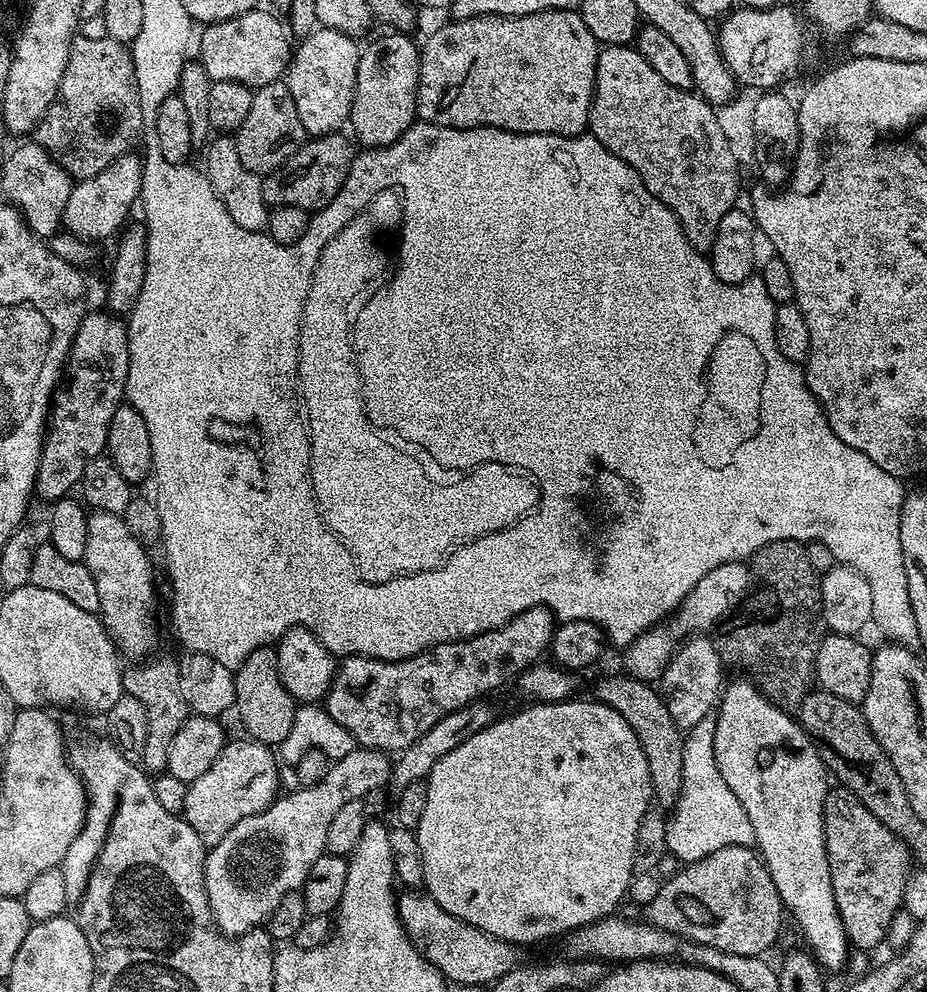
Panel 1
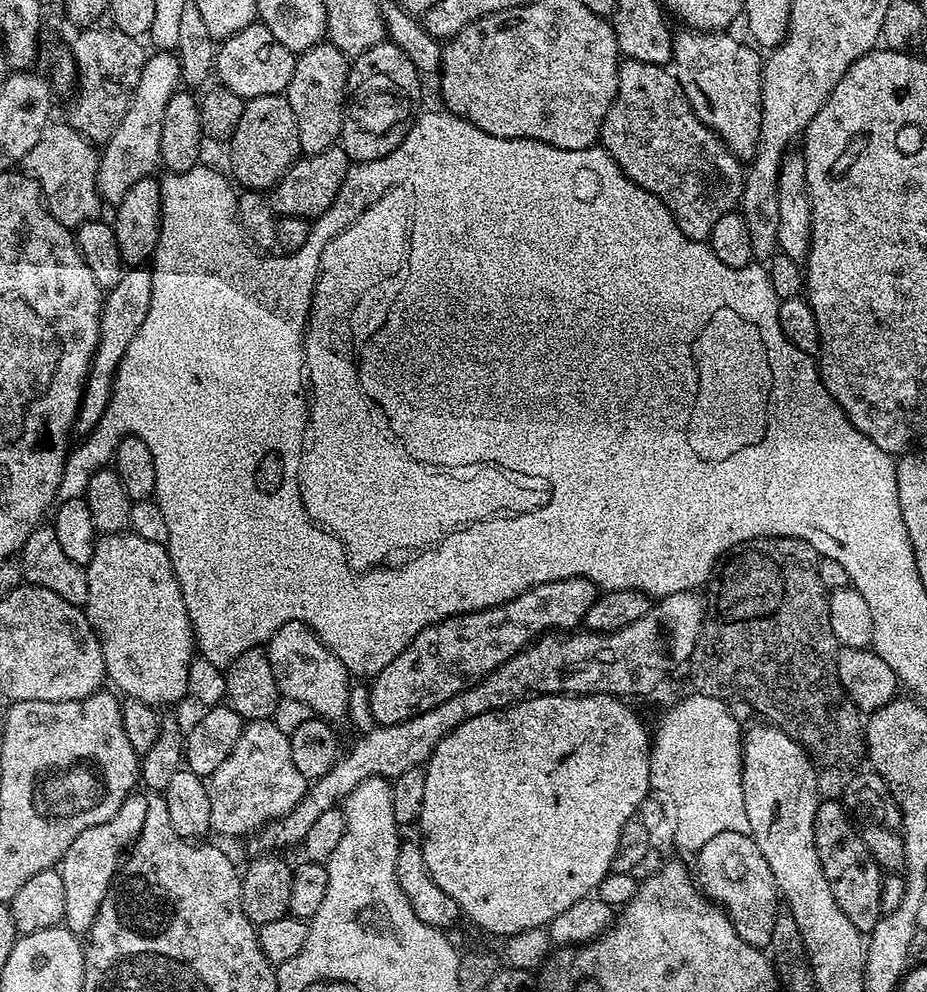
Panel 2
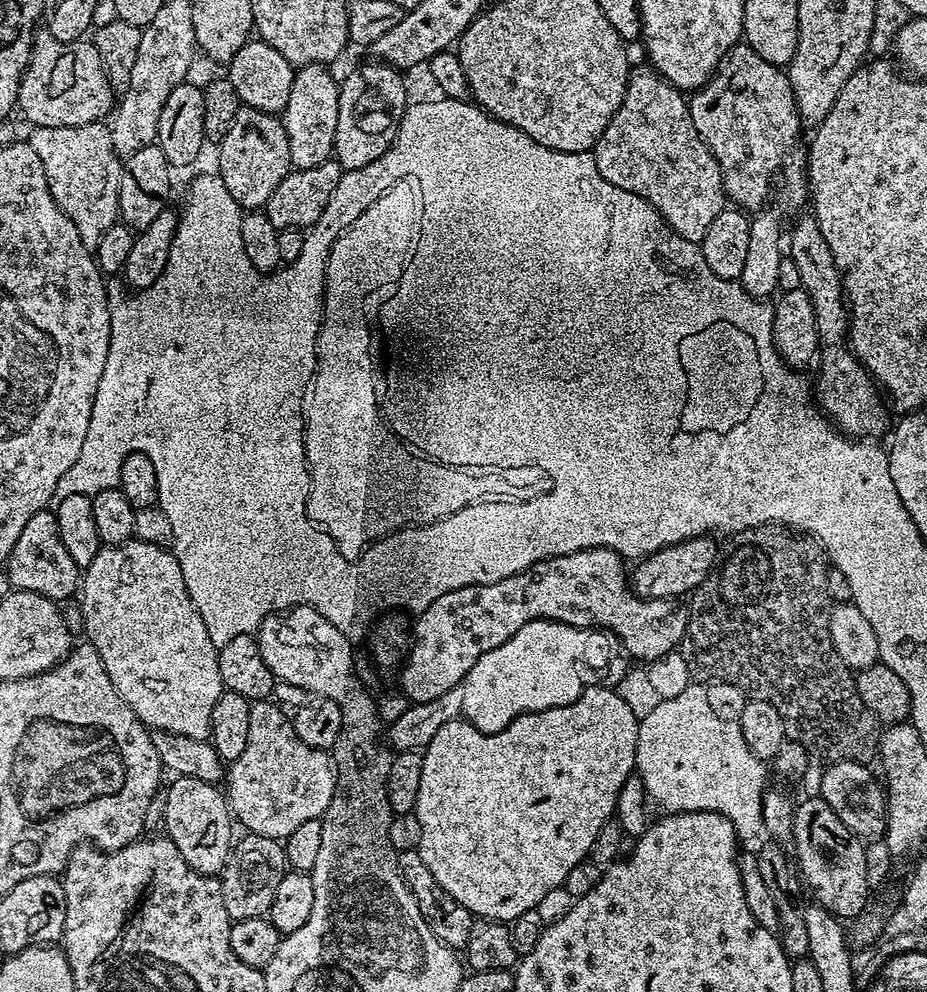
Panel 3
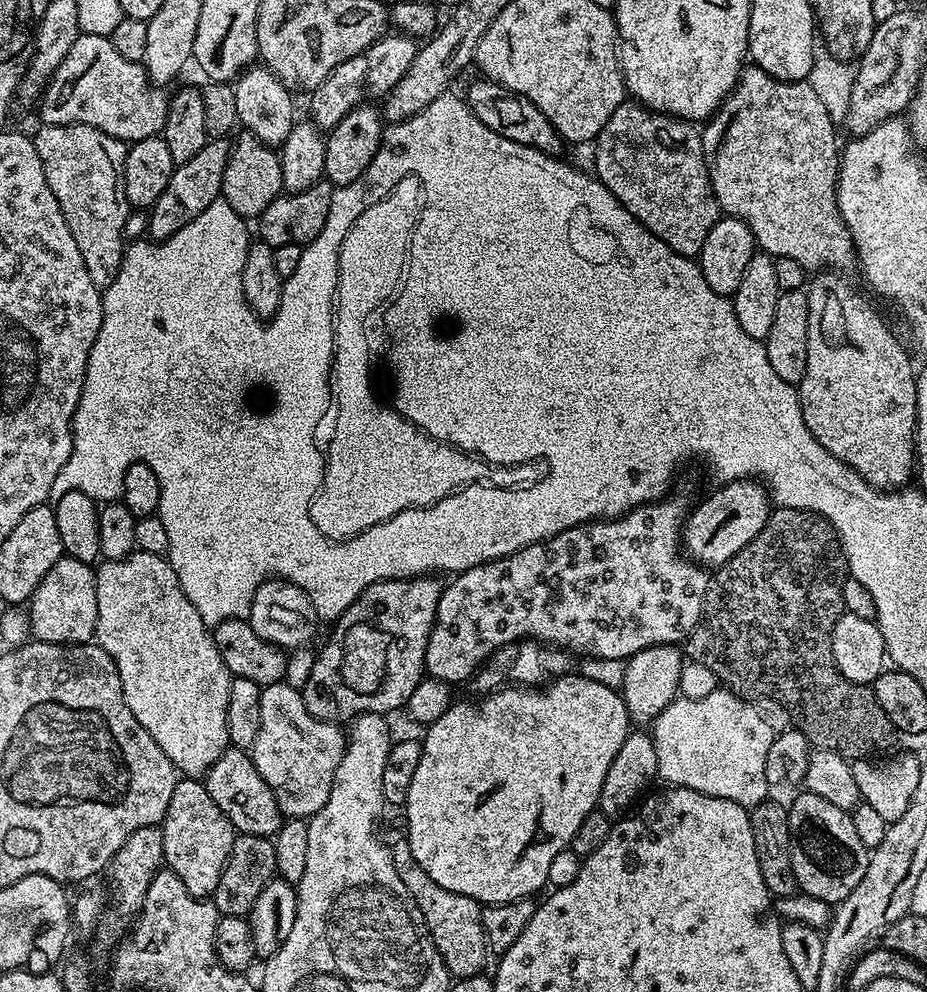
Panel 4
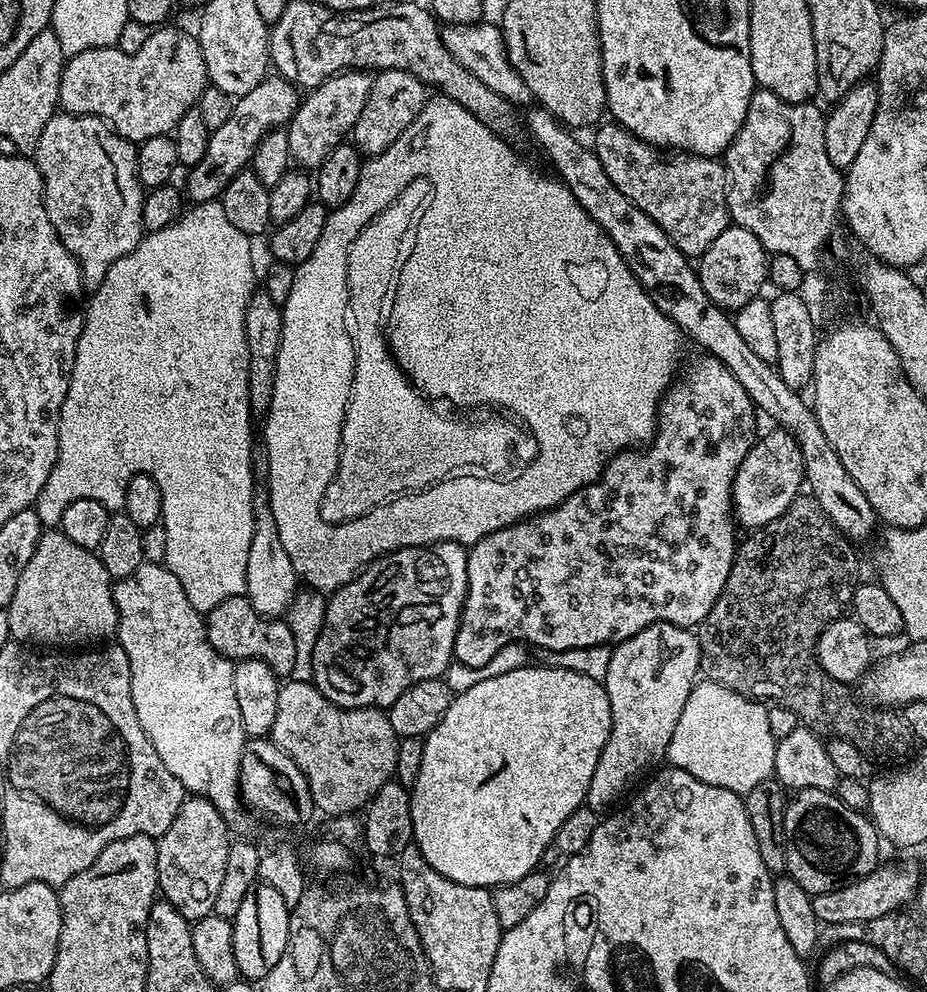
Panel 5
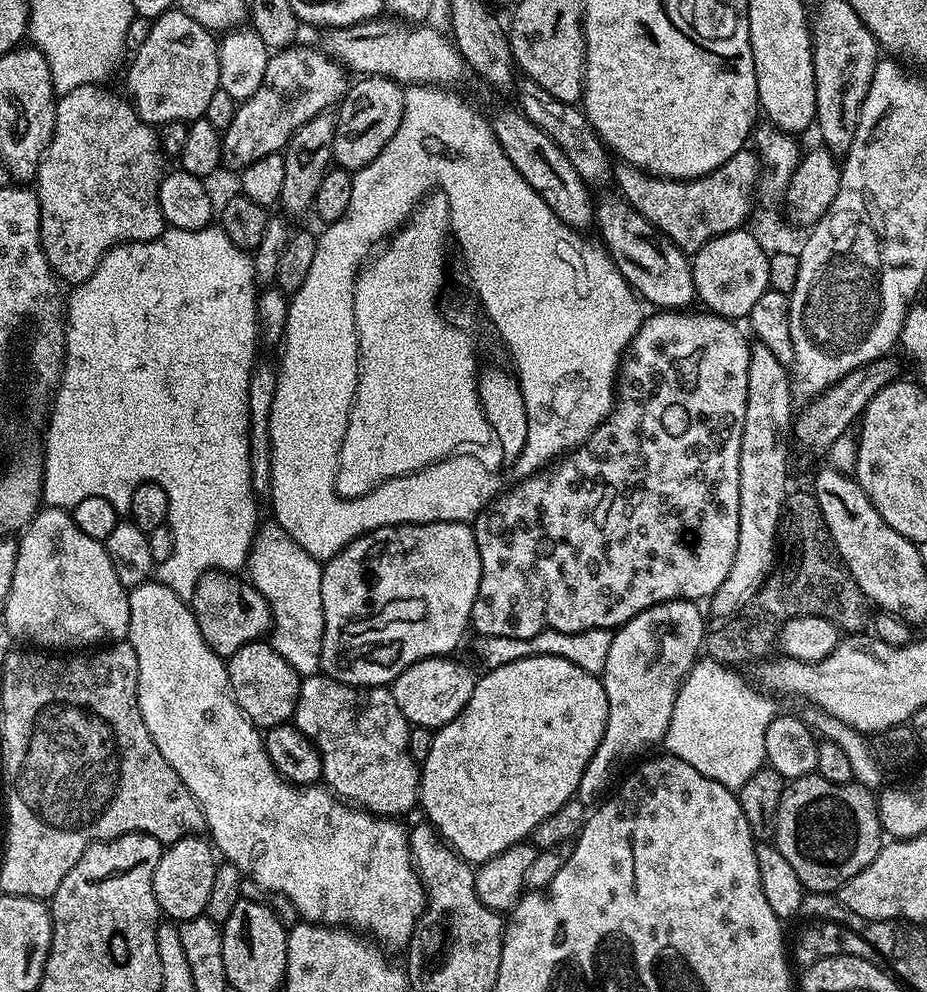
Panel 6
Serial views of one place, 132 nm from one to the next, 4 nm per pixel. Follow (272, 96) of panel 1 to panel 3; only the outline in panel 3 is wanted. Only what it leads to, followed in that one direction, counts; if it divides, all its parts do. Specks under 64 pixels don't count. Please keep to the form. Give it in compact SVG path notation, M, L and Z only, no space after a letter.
M242 106L238 110L238 114L234 114L234 126L230 126L226 138L222 138L218 152L220 152L218 175L222 178L222 182L226 182L226 190L230 190L234 202L238 202L241 209L244 210L263 209L270 194L274 194L274 190L278 190L278 182L282 182L282 178L286 178L286 174L293 169L290 158L290 138L284 129L283 119L279 115L262 110Z

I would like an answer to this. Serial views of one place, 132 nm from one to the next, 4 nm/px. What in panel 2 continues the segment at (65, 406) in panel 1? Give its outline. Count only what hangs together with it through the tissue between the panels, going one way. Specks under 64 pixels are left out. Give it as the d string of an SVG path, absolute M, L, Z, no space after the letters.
M151 267L128 268L122 274L122 282L114 286L103 297L100 305L100 337L98 346L92 355L92 367L84 383L84 393L80 395L80 409L76 415L75 431L80 434L91 433L96 423L102 418L106 406L112 397L112 383L116 377L118 366L138 330L142 330L142 322L146 322L146 314L150 314L150 298L152 297Z

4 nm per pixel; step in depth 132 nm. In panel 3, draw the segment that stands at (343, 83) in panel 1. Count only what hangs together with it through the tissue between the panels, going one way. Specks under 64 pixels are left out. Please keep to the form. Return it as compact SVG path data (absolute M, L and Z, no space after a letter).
M307 64L295 71L290 99L284 107L282 119L290 138L290 158L293 168L309 168L326 162L333 155L334 130L338 126L338 98L340 84L323 65Z

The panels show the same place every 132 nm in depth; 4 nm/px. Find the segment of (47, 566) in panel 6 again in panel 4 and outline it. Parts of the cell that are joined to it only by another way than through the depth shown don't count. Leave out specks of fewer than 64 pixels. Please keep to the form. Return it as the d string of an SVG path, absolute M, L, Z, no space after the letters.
M67 554L61 556L50 574L34 590L26 608L31 635L42 644L87 644L96 635L98 590L96 568Z

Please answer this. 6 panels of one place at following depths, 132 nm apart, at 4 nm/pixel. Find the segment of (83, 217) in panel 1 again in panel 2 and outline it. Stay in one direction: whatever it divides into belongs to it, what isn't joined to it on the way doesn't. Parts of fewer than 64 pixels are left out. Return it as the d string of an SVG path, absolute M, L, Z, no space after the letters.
M156 50L145 59L138 86L132 95L126 118L118 122L118 130L104 145L96 184L100 197L111 205L117 205L142 178L152 176L160 164L162 117L166 114L166 102L181 87L180 62L171 51Z

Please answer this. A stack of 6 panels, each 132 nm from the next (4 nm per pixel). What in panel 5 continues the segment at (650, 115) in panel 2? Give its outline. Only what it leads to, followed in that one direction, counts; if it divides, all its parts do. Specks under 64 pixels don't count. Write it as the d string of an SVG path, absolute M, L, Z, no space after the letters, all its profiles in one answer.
M601 123L595 129L594 151L610 182L614 182L642 214L649 216L664 231L666 238L675 242L683 256L703 256L710 242L730 227L728 174L723 163L711 156L655 148L627 132L622 125L607 123Z

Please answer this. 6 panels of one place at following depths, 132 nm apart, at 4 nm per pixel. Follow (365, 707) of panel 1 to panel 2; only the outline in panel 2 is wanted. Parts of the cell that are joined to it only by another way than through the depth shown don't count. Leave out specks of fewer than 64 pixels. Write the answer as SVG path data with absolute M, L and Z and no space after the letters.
M575 576L565 580L551 580L545 584L536 584L533 588L527 588L518 598L507 600L486 610L467 612L461 616L446 618L441 624L430 626L390 662L390 666L383 668L378 675L371 677L369 687L370 710L377 725L397 724L406 722L442 702L446 698L454 698L462 690L466 690L471 684L477 684L483 680L495 668L501 668L507 660L516 656L529 647L537 638L543 637L547 628L572 628L583 625L586 610L595 602L598 595L596 585L589 580L583 580Z

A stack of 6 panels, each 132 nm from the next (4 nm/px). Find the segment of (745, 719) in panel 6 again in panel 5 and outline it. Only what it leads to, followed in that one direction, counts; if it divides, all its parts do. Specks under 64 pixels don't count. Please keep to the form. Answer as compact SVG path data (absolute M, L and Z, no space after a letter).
M705 679L686 698L686 710L674 726L667 759L671 767L681 768L710 786L722 786L731 792L746 794L758 782L774 773L777 733L772 733L772 720L761 701L738 694L725 684Z

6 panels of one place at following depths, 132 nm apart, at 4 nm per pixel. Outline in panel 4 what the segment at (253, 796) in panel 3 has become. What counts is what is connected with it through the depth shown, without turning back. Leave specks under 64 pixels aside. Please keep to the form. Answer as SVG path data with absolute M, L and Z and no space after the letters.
M283 682L265 684L260 690L262 706L262 722L258 726L258 738L254 738L250 755L258 774L276 793L276 801L281 813L288 818L310 818L330 798L330 790L334 782L334 774L344 757L346 732L339 723L331 720L319 720L310 710L306 710L306 702L301 689L291 688Z

